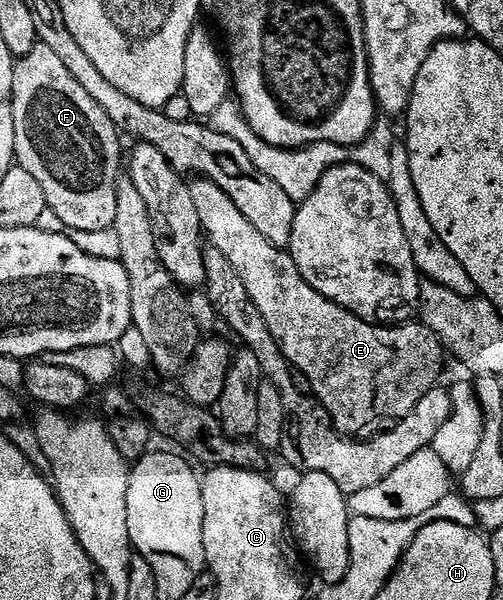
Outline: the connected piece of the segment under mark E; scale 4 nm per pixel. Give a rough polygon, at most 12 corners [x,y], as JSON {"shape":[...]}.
{"shape":[[209,179],[188,183],[278,349],[345,437],[441,382],[419,321],[318,293]]}

